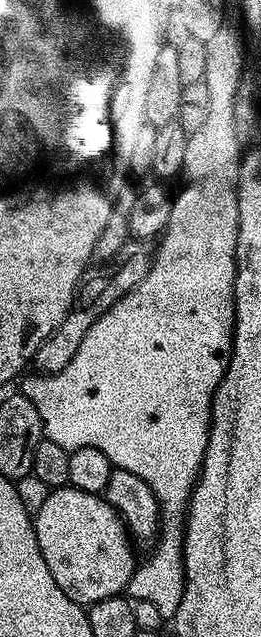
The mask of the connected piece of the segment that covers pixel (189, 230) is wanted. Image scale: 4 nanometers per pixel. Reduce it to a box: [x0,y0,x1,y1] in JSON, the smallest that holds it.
[21,21,245,621]

